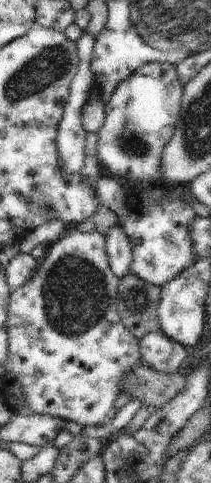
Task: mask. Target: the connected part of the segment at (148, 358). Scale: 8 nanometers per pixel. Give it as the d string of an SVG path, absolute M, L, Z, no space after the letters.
M161 329L149 332L139 341L141 362L159 376L182 371L183 360L191 353L183 344L167 338Z

